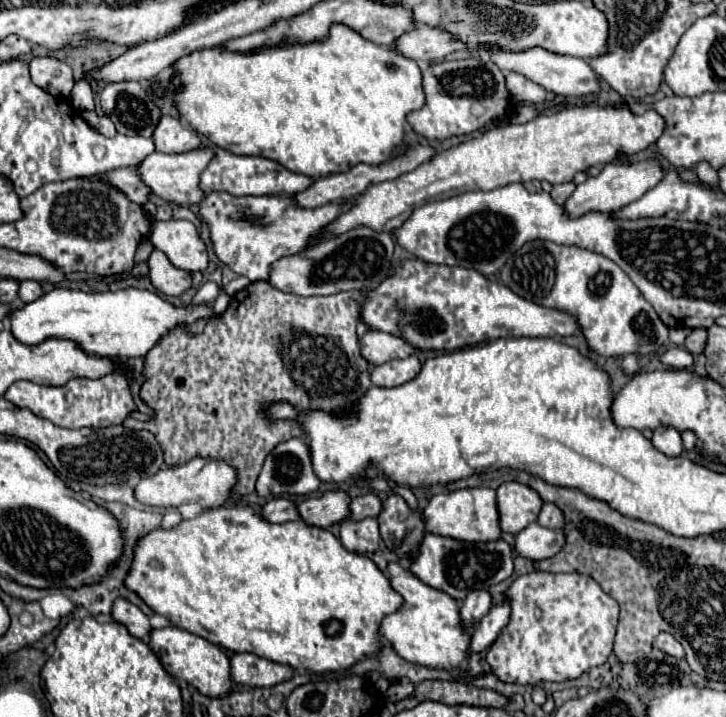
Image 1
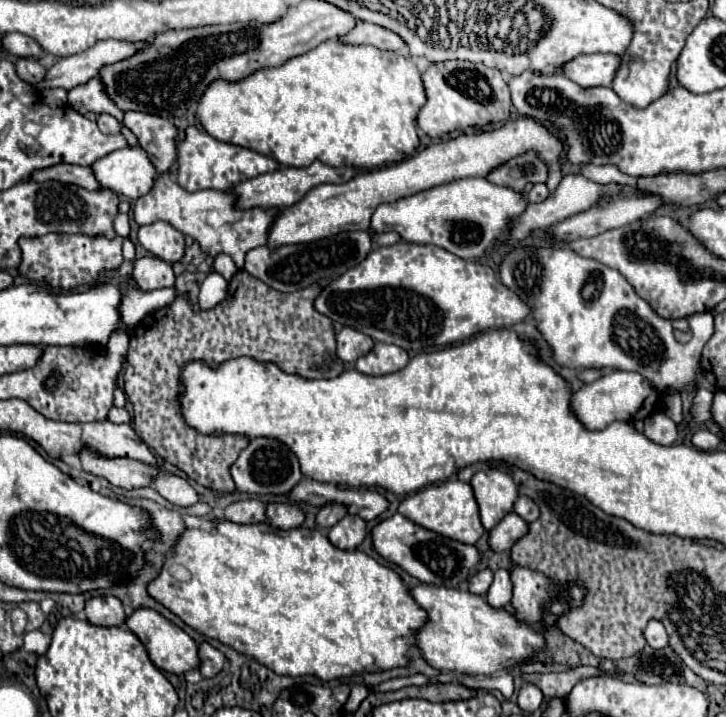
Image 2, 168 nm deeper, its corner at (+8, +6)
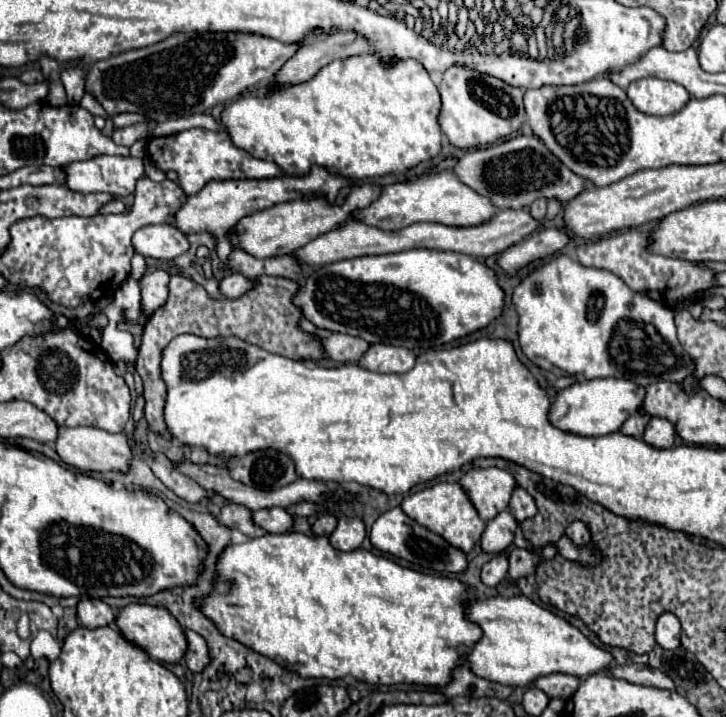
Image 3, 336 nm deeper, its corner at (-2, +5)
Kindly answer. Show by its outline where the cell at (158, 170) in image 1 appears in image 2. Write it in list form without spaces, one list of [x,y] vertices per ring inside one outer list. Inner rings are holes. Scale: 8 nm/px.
[[[125,147],[105,155],[93,165],[97,181],[119,195],[129,199],[143,197],[153,189],[153,181],[157,181],[159,173],[153,169],[153,161],[141,147]]]

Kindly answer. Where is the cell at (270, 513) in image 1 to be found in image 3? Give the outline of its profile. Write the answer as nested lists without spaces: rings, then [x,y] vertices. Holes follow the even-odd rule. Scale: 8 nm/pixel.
[[[227,504],[221,508],[219,516],[217,516],[217,522],[227,526],[227,528],[235,528],[239,532],[243,532],[247,538],[259,538],[266,534],[266,531],[259,526],[253,524],[251,520],[251,510],[245,508],[245,506],[239,506],[239,504]]]

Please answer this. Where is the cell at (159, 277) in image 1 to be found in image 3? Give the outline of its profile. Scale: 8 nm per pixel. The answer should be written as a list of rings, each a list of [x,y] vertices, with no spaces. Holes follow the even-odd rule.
[[[155,270],[145,274],[139,280],[141,286],[141,310],[145,316],[151,316],[169,294],[169,274],[165,270]]]

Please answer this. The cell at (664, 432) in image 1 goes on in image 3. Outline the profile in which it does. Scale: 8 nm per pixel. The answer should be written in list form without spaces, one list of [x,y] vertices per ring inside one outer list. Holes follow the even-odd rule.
[[[651,418],[645,434],[643,434],[643,442],[647,442],[649,446],[659,446],[659,448],[671,448],[675,442],[675,428],[669,420],[665,418]]]

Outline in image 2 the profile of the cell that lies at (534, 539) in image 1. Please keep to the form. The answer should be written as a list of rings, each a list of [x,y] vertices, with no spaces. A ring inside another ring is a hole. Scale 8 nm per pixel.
[[[509,513],[503,517],[503,521],[491,529],[489,545],[493,551],[511,551],[511,547],[517,543],[517,537],[525,537],[525,529],[529,529],[527,521],[521,521],[517,513]]]

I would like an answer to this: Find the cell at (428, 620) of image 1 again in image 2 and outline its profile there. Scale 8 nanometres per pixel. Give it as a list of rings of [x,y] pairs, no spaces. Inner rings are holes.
[[[415,585],[409,593],[427,611],[425,625],[415,633],[415,645],[421,657],[439,671],[457,669],[467,675],[493,675],[499,669],[509,669],[541,653],[545,645],[543,635],[517,623],[513,613],[489,607],[481,595],[435,585]]]

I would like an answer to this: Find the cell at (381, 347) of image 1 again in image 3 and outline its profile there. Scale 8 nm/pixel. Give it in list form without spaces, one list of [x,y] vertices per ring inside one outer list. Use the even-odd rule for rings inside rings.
[[[339,332],[327,338],[317,336],[317,340],[321,342],[323,352],[335,362],[357,362],[363,356],[363,350],[367,350],[369,346],[363,338],[353,338],[353,336],[339,334]]]

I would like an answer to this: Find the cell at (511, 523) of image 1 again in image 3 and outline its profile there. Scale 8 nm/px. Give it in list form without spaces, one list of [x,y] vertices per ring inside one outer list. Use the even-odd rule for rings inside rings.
[[[469,468],[459,484],[485,522],[507,508],[511,492],[517,486],[513,476],[501,468]]]

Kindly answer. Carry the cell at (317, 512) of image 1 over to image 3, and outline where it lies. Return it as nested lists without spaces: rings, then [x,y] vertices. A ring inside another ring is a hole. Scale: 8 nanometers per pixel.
[[[265,508],[251,512],[253,522],[271,534],[283,534],[293,526],[293,518],[283,508]]]

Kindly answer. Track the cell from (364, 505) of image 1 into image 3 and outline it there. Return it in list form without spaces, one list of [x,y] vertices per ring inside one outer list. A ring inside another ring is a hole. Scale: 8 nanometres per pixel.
[[[321,514],[321,516],[313,522],[311,532],[313,532],[315,536],[329,536],[329,534],[335,530],[335,526],[337,526],[337,518],[335,518],[333,514]]]

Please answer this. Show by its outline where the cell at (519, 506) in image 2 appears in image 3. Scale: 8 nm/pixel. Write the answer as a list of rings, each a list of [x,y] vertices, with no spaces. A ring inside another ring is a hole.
[[[515,486],[515,490],[513,490],[513,494],[511,494],[511,502],[509,502],[509,510],[511,510],[511,514],[519,520],[519,522],[523,522],[525,518],[531,518],[531,516],[535,516],[535,512],[537,512],[537,506],[535,506],[535,502],[533,502],[533,498],[523,490],[523,488],[519,488],[519,486]]]

